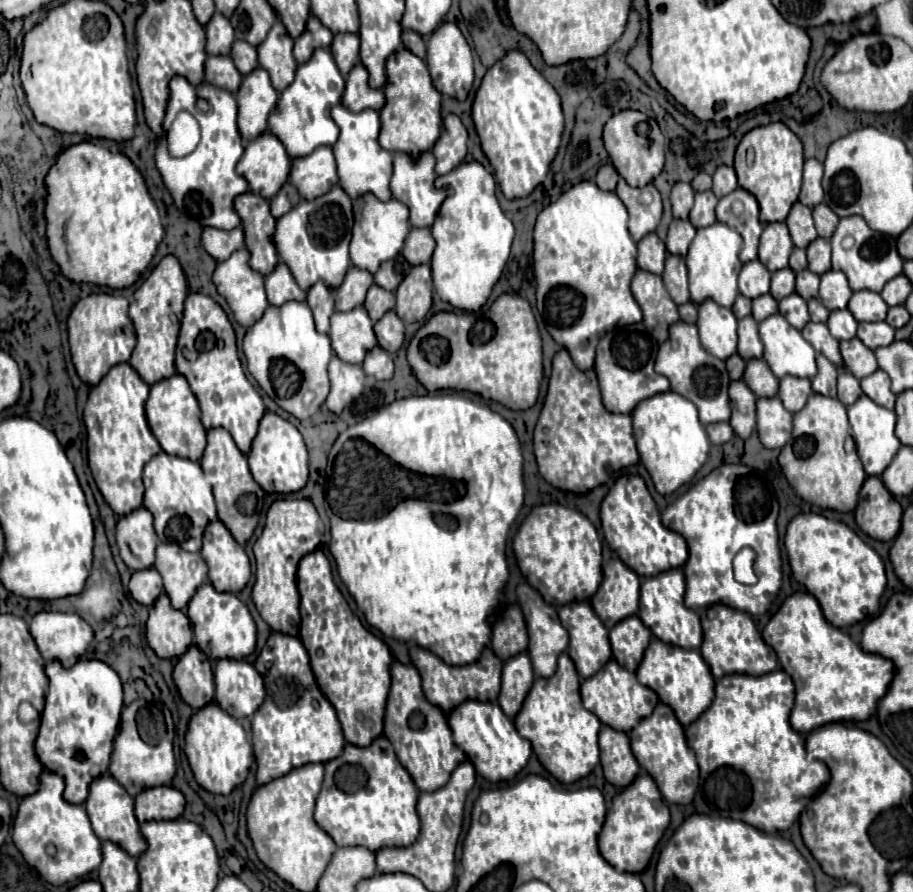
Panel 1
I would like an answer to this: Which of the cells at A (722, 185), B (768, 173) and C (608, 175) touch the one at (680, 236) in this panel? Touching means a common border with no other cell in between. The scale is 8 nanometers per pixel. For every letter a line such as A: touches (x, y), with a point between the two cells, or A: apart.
A: apart
B: apart
C: apart

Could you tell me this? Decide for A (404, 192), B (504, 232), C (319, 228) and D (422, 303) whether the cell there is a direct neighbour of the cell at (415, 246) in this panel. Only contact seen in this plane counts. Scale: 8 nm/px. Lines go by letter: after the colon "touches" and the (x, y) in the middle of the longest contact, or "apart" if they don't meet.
A: touches (421, 227)
B: touches (435, 244)
C: apart
D: touches (421, 264)

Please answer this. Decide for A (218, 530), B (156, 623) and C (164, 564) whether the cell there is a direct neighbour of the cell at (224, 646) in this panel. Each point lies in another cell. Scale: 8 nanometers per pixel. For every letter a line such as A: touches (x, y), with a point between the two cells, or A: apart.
A: touches (220, 590)
B: touches (191, 626)
C: touches (193, 594)

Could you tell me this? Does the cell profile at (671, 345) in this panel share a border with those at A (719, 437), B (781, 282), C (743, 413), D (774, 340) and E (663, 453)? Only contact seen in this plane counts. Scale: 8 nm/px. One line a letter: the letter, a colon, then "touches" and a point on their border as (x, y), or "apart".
A: touches (716, 422)
B: apart
C: touches (728, 401)
D: apart
E: touches (692, 403)

